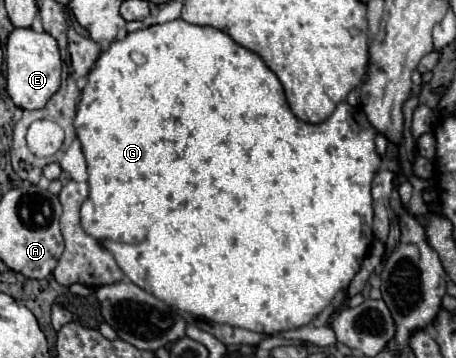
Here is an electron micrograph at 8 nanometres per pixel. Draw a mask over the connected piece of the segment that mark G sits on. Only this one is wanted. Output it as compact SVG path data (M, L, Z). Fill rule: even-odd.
M172 20L132 32L124 40L112 42L110 50L100 54L96 68L88 74L88 84L82 90L74 118L74 128L88 162L90 186L90 196L82 204L82 228L112 252L130 282L154 294L168 306L210 322L264 334L306 326L332 304L342 288L348 286L368 252L368 242L372 240L372 230L368 226L372 224L370 184L380 166L380 156L374 146L374 126L370 126L366 118L364 122L358 122L358 114L362 112L340 102L332 116L322 124L298 120L288 108L280 80L262 58L212 26L194 26L184 20Z

